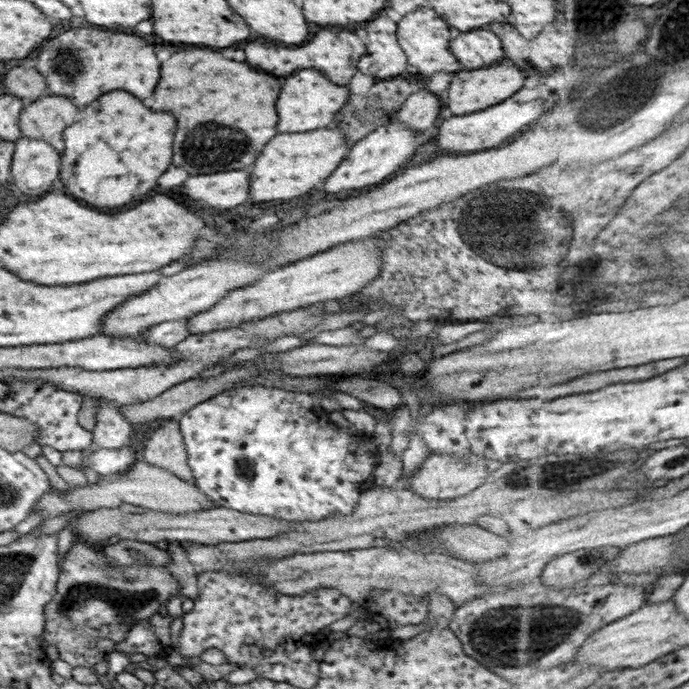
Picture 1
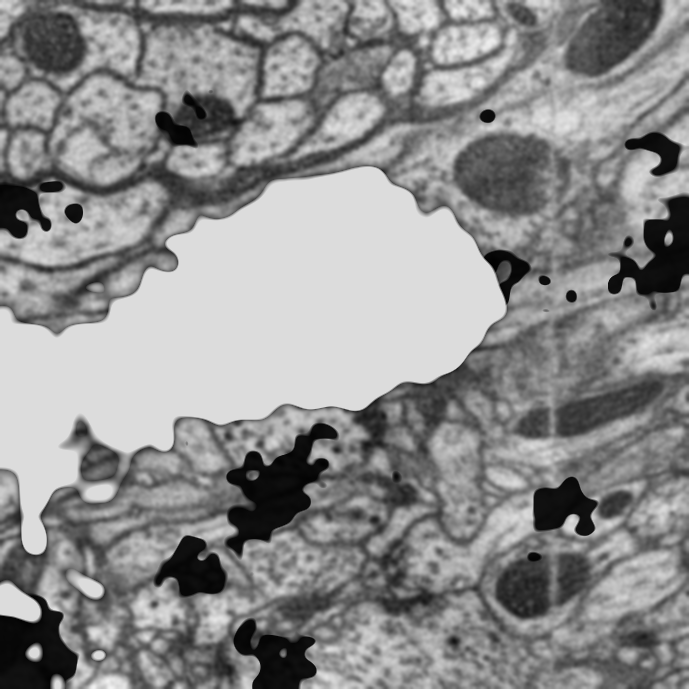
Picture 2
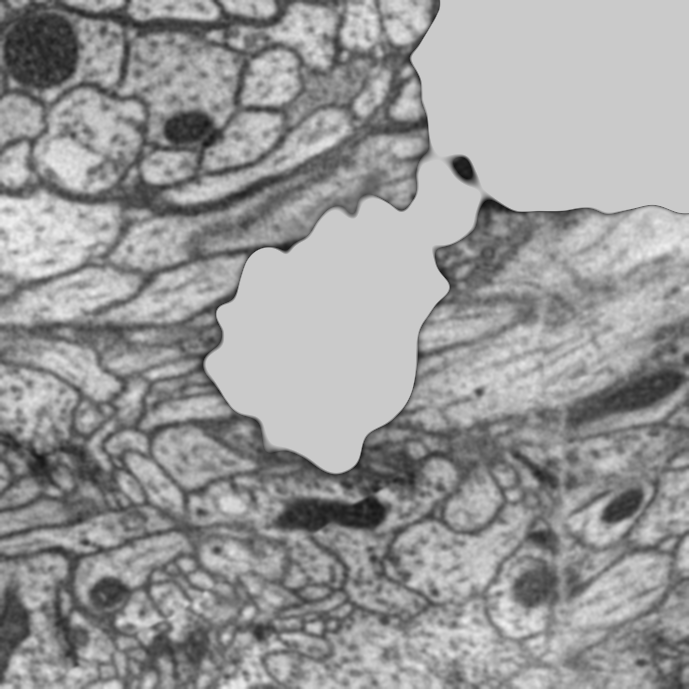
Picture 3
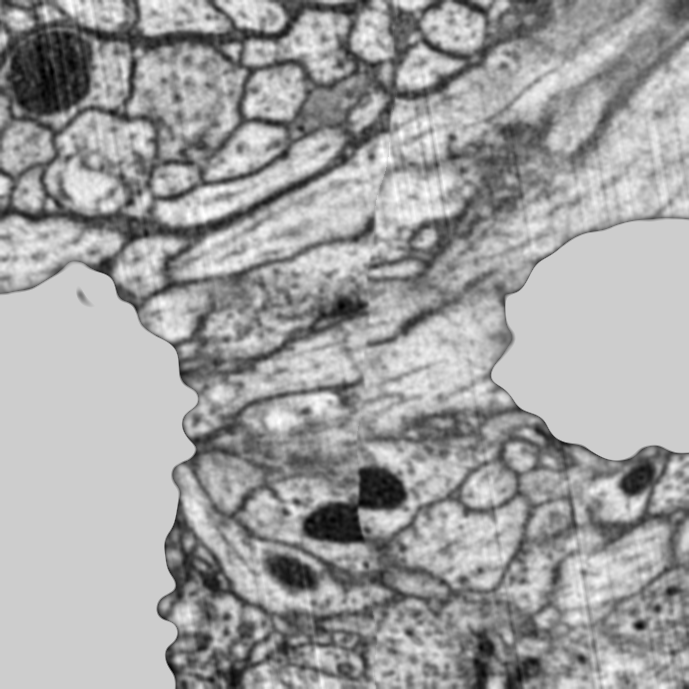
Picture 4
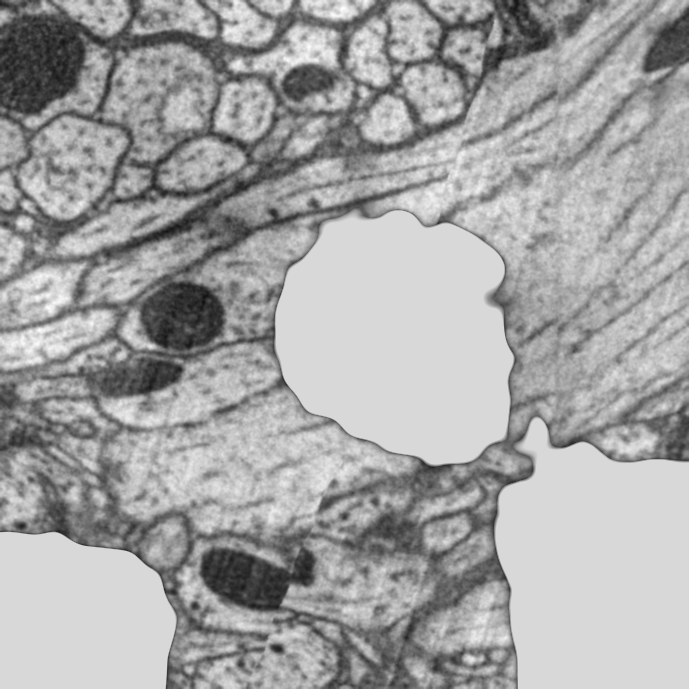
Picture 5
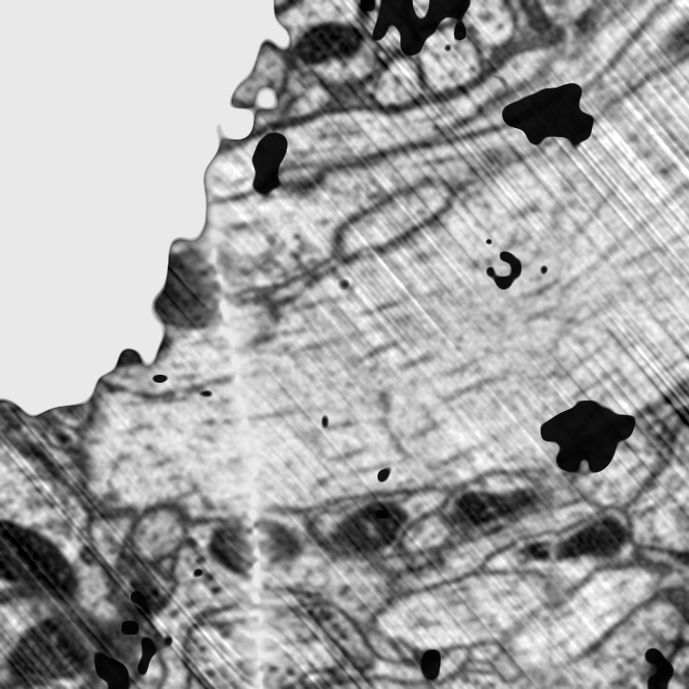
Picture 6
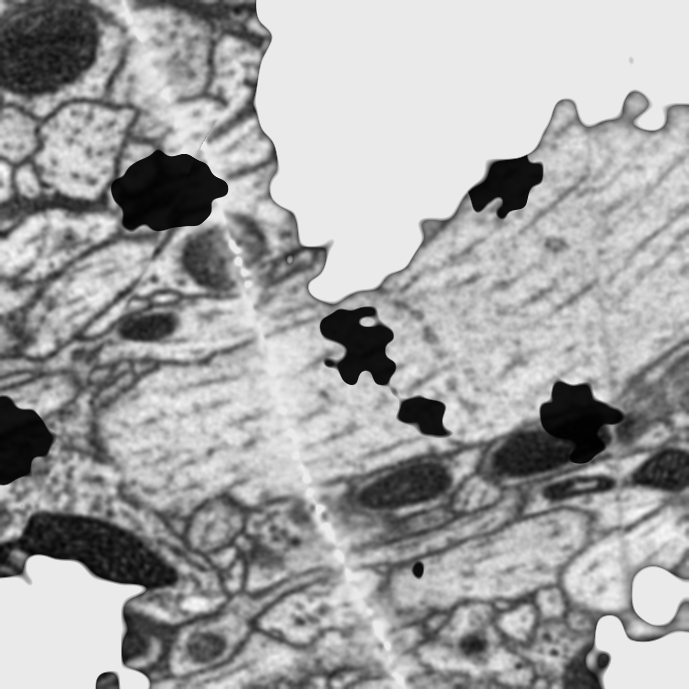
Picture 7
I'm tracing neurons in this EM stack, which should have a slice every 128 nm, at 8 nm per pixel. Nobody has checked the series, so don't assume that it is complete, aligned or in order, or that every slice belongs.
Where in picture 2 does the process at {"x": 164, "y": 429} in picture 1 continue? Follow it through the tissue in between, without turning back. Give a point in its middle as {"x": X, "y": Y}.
{"x": 186, "y": 432}

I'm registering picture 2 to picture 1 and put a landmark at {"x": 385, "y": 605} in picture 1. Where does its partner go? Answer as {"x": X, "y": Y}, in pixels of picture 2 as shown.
{"x": 413, "y": 559}

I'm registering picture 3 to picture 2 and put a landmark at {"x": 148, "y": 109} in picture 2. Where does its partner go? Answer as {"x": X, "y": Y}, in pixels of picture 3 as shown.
{"x": 138, "y": 114}

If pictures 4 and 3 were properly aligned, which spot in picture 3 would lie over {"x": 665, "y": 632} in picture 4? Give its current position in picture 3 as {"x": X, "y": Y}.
{"x": 637, "y": 671}

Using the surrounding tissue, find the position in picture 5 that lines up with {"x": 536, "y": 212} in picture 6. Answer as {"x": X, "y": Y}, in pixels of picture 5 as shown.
{"x": 531, "y": 222}

